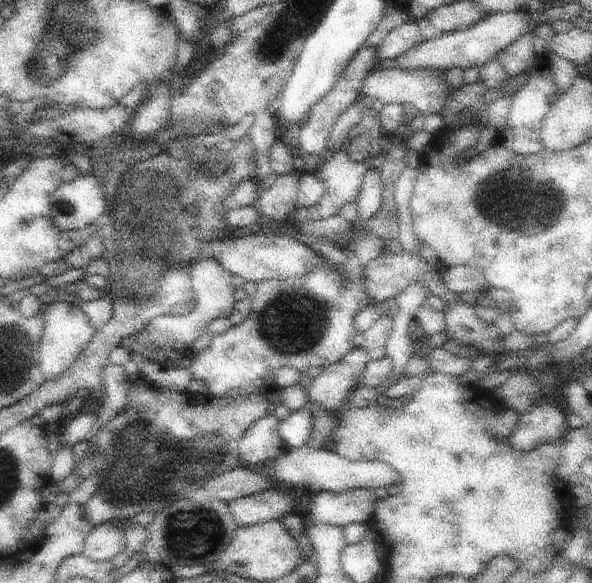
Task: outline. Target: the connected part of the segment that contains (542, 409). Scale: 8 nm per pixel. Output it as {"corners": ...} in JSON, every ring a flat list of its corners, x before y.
{"corners":[[544,397,528,413,518,413,518,417,520,423,510,441,514,449,532,451,548,441,560,443,566,437,566,415,562,415,562,411,556,405,546,403]]}

